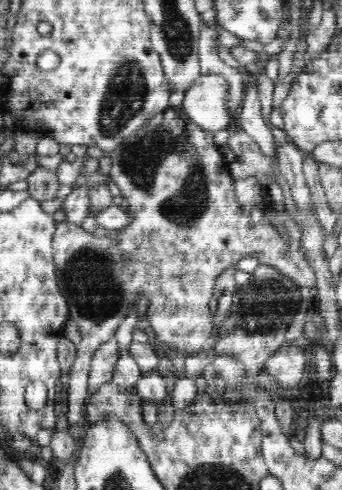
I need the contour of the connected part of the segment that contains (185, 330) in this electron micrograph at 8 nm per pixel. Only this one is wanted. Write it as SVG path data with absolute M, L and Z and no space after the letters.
M168 106L164 110L153 114L143 125L141 125L140 130L132 133L129 137L125 138L123 143L120 143L111 153L111 171L109 175L111 176L111 182L115 183L118 187L119 193L127 200L127 206L125 208L130 209L132 215L134 215L134 220L126 229L120 229L111 231L109 235L103 238L97 238L94 234L85 232L80 225L61 225L59 224L55 228L53 237L53 250L54 250L54 263L56 266L55 276L58 279L59 291L66 295L67 304L69 307L69 318L74 321L81 332L82 340L77 344L77 352L74 365L72 366L71 372L68 375L68 390L67 390L67 407L66 417L68 417L68 431L74 426L80 426L84 420L84 412L86 412L86 402L87 402L87 389L89 382L89 373L91 370L91 358L92 355L102 346L103 342L111 339L118 324L128 315L131 307L135 304L135 299L137 304L139 304L140 299L144 296L150 301L147 311L147 322L152 326L157 338L154 340L156 348L158 348L158 353L160 355L166 355L165 349L167 347L174 347L178 352L182 352L184 356L196 355L202 350L207 350L210 348L209 340L211 336L214 336L215 322L212 312L210 312L210 300L213 297L213 291L215 290L216 280L219 279L221 275L224 274L228 269L236 266L237 263L246 256L252 256L258 259L260 264L271 265L273 268L282 272L285 276L291 278L296 285L300 285L302 288L308 287L309 291L315 290L317 286L317 279L314 270L310 267L308 260L305 258L304 253L297 249L293 244L286 246L286 242L282 240L282 232L278 232L274 226L270 224L254 224L250 222L250 216L246 216L236 200L236 192L234 192L234 178L230 171L229 163L226 162L224 154L220 152L220 148L214 144L214 138L210 131L204 128L200 128L199 125L191 119L186 113L186 110L182 107L171 107Z

